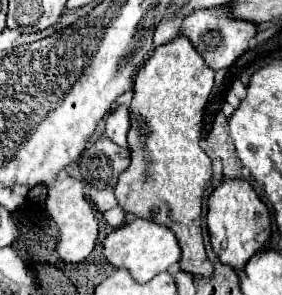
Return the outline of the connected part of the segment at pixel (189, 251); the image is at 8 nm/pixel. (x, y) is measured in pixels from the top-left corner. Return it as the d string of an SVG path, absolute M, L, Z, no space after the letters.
M178 36L174 42L166 46L158 46L152 54L152 58L146 62L144 70L138 74L134 84L134 98L130 108L130 132L128 132L128 144L132 152L132 162L126 172L122 172L118 186L116 186L116 200L118 206L134 214L138 218L154 220L158 224L168 226L180 244L182 258L180 258L180 270L188 272L190 276L210 278L214 272L212 262L206 256L204 242L202 242L202 228L200 228L200 204L202 204L202 192L204 186L210 180L212 168L210 158L200 148L200 122L204 114L204 106L208 100L208 94L214 86L214 70L206 66L202 56L194 50L190 40L184 36Z

